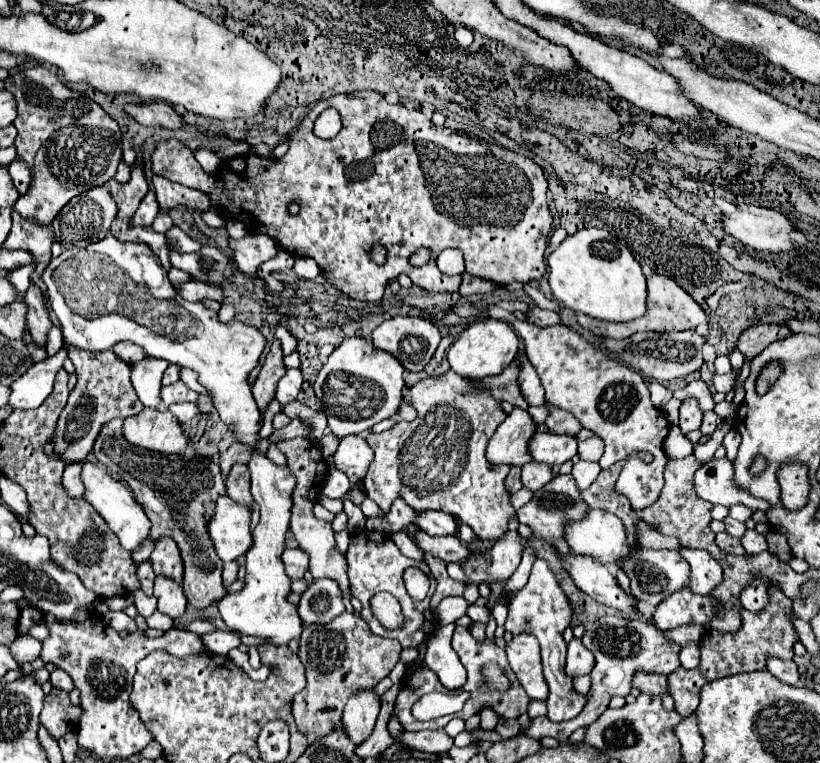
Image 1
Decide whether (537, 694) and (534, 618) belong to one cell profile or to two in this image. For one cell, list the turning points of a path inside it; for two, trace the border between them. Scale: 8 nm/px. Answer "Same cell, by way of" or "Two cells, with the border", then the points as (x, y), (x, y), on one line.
Two cells, with the border (514, 635), (529, 634), (538, 639), (541, 648), (543, 677), (548, 685), (549, 692), (546, 701)

